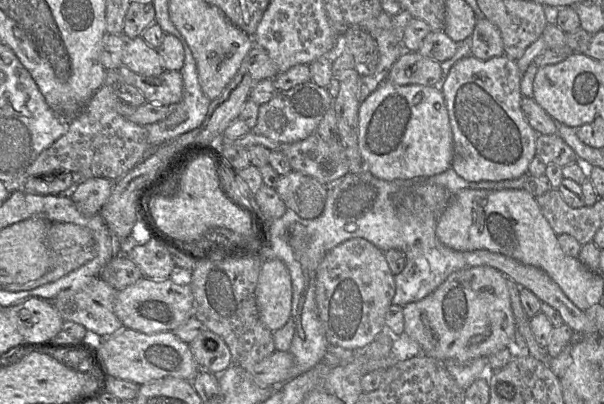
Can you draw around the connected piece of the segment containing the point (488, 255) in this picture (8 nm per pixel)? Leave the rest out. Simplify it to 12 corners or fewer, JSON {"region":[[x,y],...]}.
{"region":[[488,250],[464,251],[467,266],[490,266],[556,309],[574,332],[584,311],[544,270]]}

